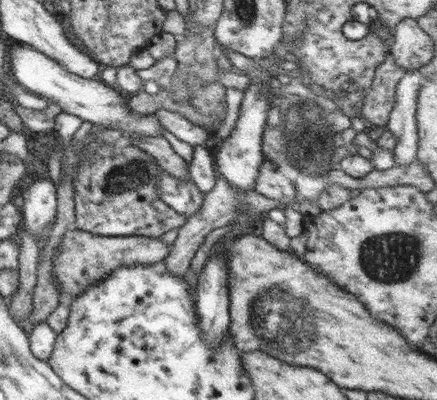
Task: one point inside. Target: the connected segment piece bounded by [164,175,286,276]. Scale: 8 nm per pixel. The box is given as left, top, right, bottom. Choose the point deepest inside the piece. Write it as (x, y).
(222, 204)

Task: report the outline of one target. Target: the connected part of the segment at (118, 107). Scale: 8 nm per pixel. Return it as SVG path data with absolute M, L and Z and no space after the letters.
M16 43L8 48L6 69L10 68L9 72L14 80L21 86L26 86L30 92L58 104L63 112L78 116L78 118L98 124L98 126L106 126L106 128L110 126L116 130L128 130L128 132L144 134L144 136L162 136L162 130L165 128L158 121L158 117L154 113L143 116L130 111L126 105L127 96L117 87L107 85L97 78L87 79L72 74L72 72L66 71L64 66L30 45Z

